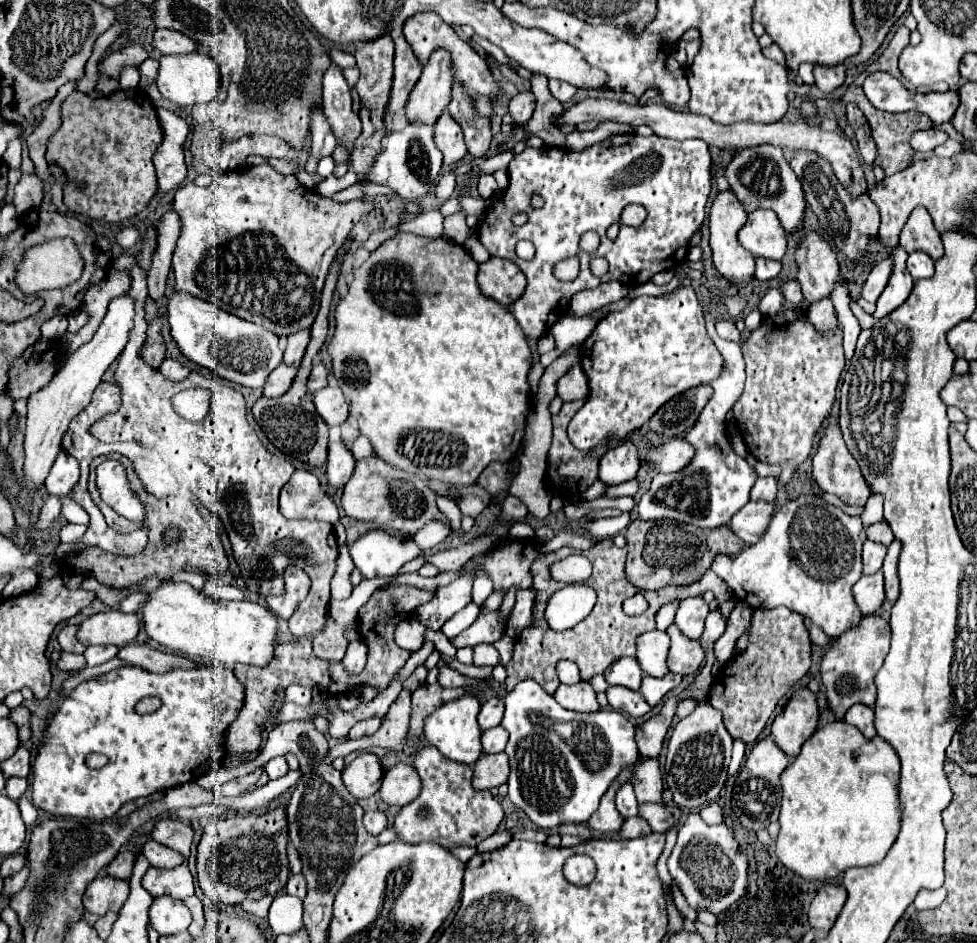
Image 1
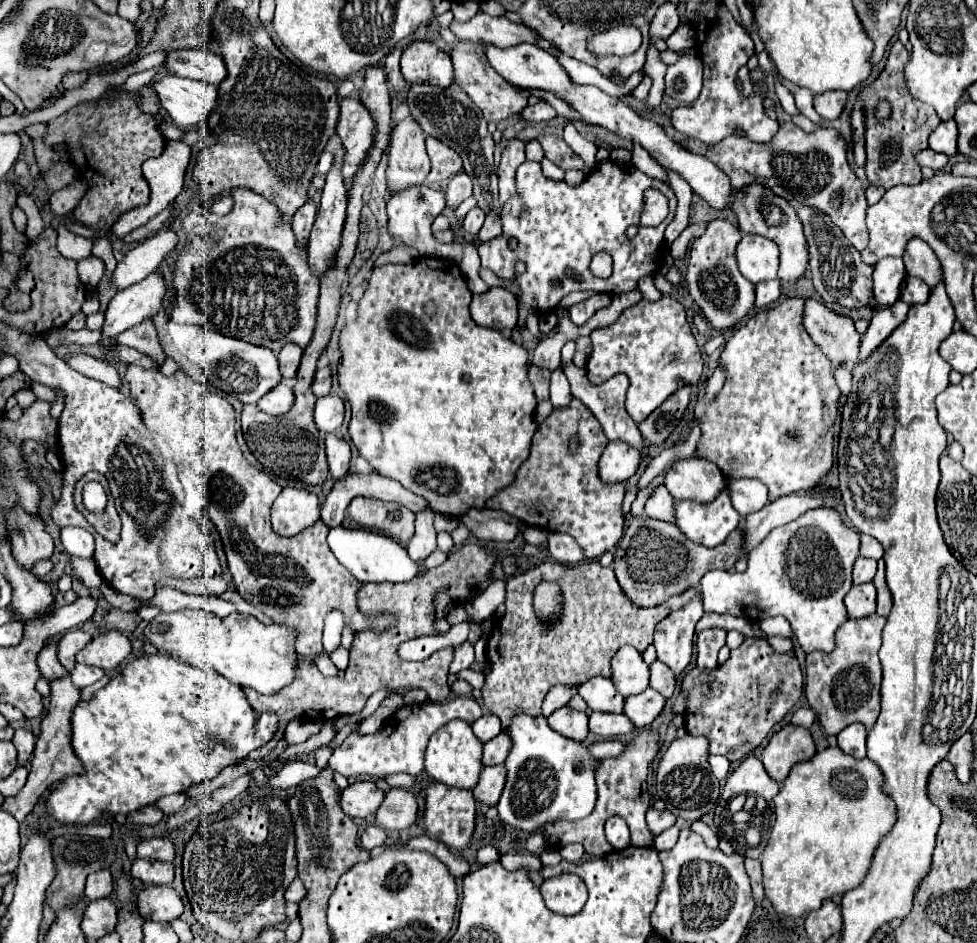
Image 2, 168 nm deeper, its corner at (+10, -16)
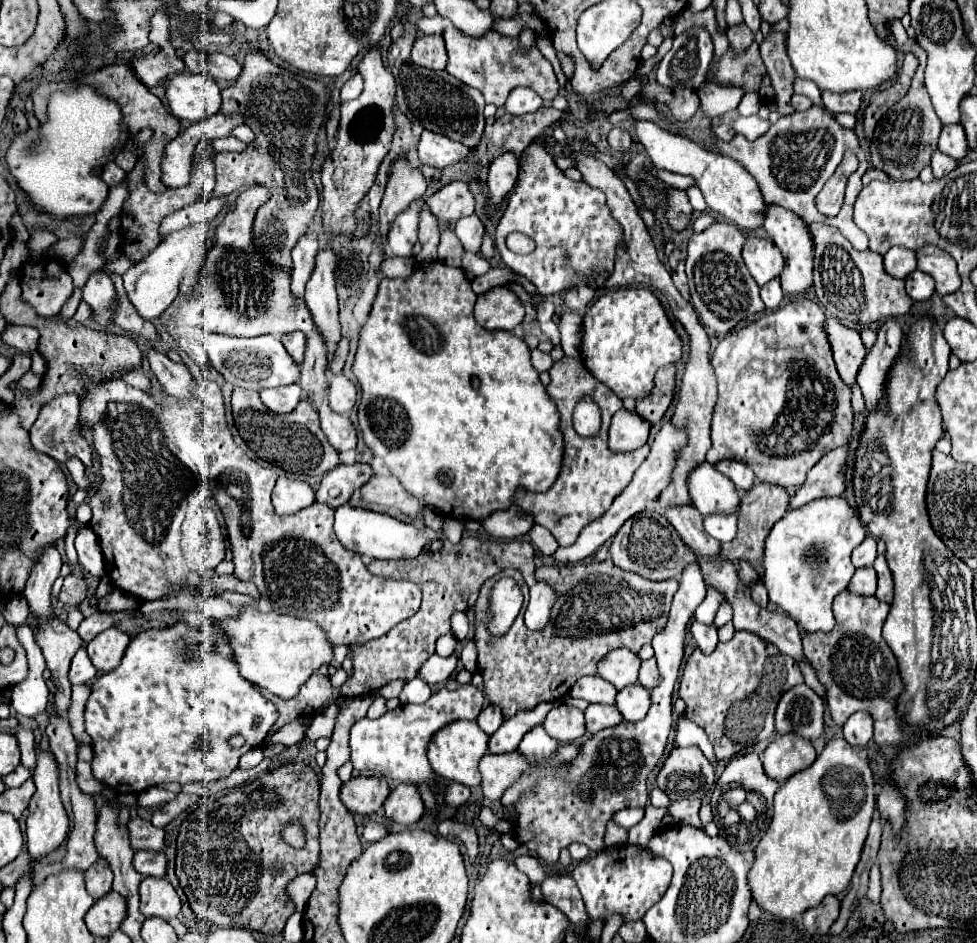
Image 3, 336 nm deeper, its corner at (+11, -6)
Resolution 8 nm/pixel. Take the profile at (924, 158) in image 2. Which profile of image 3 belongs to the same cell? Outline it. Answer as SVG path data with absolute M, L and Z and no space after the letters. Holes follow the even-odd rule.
M936 150L936 152L932 154L930 166L932 166L932 170L934 170L934 176L942 178L942 176L946 176L950 170L954 170L954 166L958 166L958 162L956 162L954 158L950 158L948 154Z

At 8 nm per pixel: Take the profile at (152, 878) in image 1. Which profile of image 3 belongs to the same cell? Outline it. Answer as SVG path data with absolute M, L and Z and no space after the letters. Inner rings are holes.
M148 876L140 884L140 910L148 916L174 918L180 912L180 898L166 878Z

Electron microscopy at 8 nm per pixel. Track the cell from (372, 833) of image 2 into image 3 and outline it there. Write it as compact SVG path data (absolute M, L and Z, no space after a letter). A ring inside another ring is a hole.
M370 820L366 826L364 826L364 838L368 842L376 842L376 840L382 840L386 836L386 826L384 824L378 824L374 820Z

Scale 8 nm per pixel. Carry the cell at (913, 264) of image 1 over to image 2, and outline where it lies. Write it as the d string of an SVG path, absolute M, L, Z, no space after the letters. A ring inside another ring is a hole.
M909 276L909 278L905 280L905 284L903 284L901 300L903 300L905 304L909 304L909 306L913 306L913 304L923 304L923 302L927 302L929 292L931 292L931 288L929 288L927 284L923 284L923 280L919 280L919 278L915 278L915 276Z

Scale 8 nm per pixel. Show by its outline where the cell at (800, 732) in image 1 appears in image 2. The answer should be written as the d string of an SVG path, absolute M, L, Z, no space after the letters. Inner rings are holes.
M789 724L773 734L761 760L769 776L775 782L783 782L795 764L807 762L811 756L815 756L815 744L809 730Z

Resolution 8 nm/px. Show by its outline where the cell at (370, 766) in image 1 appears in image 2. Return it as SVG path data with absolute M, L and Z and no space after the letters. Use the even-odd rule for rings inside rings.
M359 780L341 792L341 808L351 818L367 818L377 812L385 792L371 780Z

